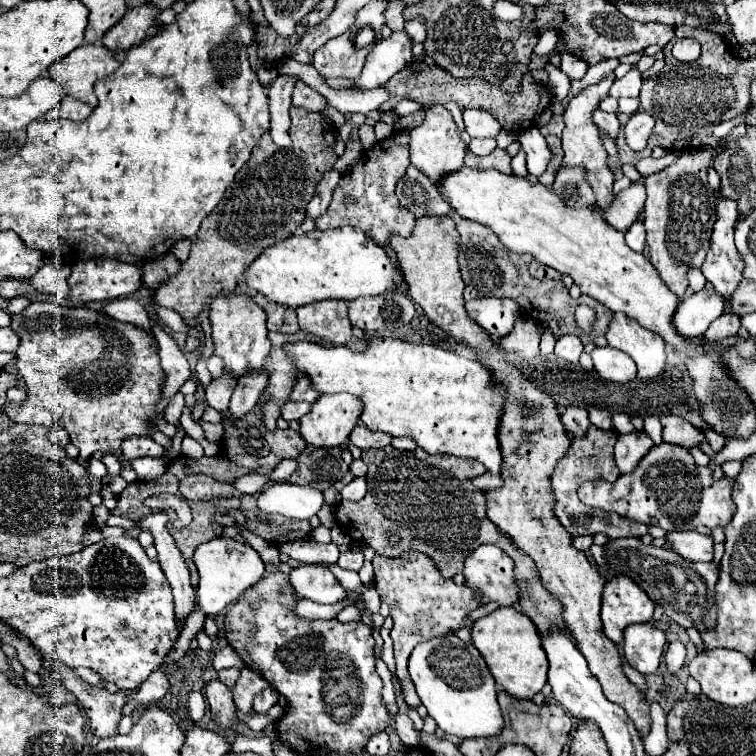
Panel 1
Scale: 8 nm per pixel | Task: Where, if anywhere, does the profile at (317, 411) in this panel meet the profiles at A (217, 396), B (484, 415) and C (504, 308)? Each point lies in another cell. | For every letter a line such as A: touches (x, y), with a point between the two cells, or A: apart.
A: apart
B: touches (351, 394)
C: apart

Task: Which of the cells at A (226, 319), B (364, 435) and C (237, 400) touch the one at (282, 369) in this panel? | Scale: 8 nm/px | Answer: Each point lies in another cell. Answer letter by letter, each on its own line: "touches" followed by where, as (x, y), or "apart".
A: touches (269, 351)
B: apart
C: touches (267, 379)

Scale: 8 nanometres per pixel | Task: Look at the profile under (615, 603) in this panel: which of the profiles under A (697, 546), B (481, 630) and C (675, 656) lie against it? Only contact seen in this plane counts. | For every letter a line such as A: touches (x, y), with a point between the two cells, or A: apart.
A: apart
B: apart
C: apart

